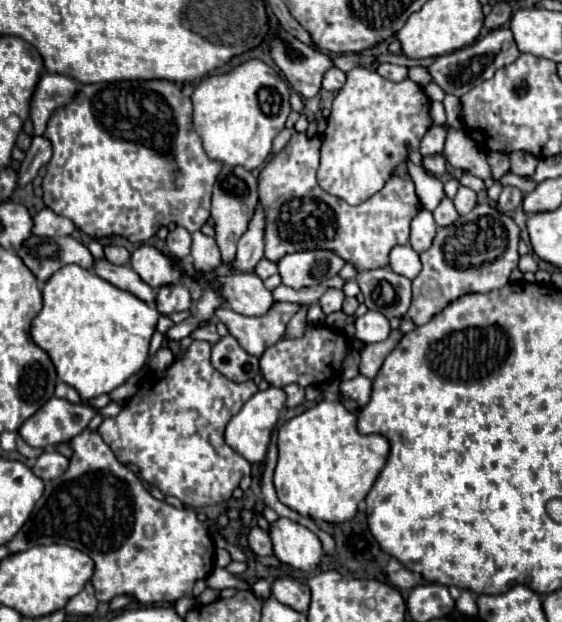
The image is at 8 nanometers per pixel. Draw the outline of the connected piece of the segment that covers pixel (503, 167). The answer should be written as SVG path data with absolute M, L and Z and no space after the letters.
M487 153L487 159L489 159L491 173L493 173L495 181L499 181L503 175L509 173L509 157L507 155L503 155L503 153Z

